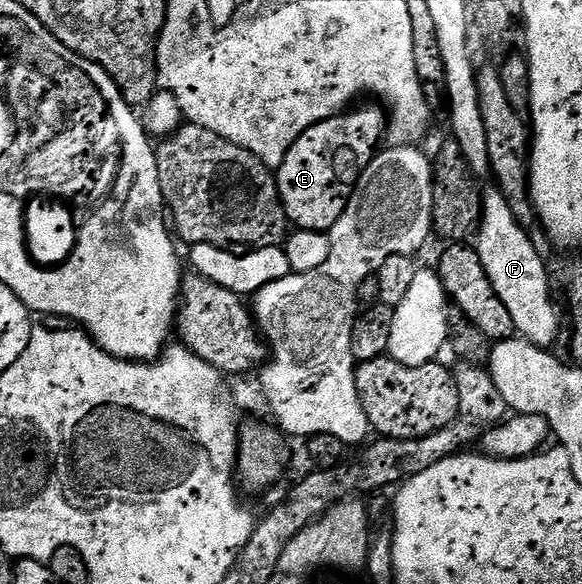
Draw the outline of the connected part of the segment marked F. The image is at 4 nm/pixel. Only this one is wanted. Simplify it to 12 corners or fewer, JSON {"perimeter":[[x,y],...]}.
{"perimeter":[[498,187],[473,241],[516,334],[561,337],[547,261]]}

